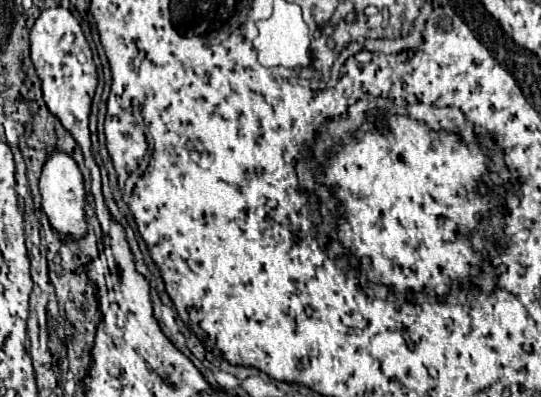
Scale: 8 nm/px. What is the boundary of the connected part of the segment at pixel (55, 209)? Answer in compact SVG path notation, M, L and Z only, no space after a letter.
M54 153L46 161L40 177L40 193L42 193L42 209L46 211L50 225L56 231L66 235L66 239L78 239L86 235L88 225L84 217L84 183L82 183L82 173L72 157L64 153Z

